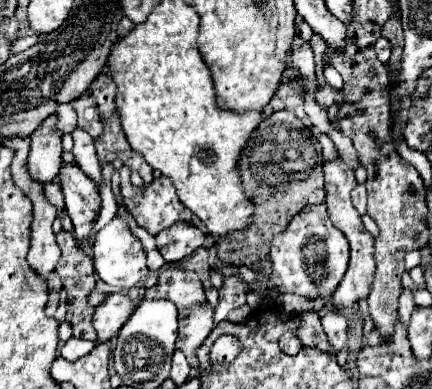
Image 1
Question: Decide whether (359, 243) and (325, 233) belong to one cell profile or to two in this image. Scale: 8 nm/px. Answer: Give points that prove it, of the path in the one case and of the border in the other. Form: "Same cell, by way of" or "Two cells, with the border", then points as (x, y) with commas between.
Two cells, with the border (325, 203), (332, 224), (348, 239), (350, 247), (350, 259), (346, 275), (342, 278), (331, 300)

